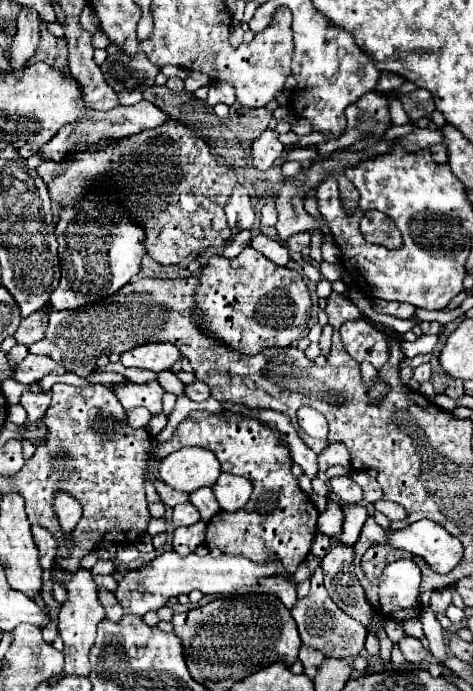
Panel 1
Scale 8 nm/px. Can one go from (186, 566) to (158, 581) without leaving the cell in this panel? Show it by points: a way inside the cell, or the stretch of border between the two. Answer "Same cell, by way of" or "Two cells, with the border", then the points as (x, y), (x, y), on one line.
Same cell, by way of (160, 572)

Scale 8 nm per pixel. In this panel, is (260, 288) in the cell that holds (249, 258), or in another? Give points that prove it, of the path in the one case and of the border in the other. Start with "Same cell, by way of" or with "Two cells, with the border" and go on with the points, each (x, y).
Same cell, by way of (256, 282)

